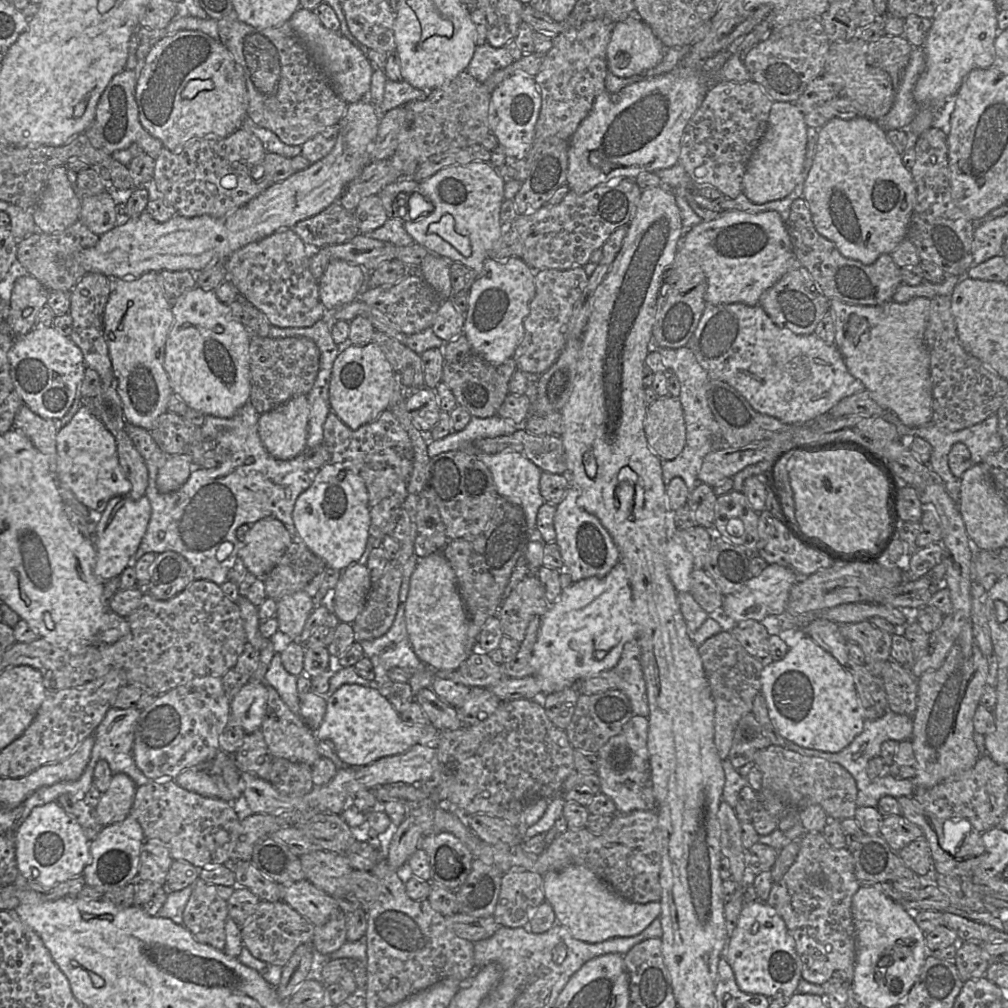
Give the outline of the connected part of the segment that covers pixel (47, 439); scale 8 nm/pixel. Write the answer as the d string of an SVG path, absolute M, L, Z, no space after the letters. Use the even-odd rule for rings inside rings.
M22 405L15 414L12 427L23 433L49 463L51 472L57 471L56 427L54 419L42 418Z

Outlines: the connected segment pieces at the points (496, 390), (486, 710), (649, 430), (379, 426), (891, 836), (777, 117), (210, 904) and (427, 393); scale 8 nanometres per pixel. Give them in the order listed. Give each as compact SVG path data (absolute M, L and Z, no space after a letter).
M471 353L458 362L444 362L442 381L450 388L458 405L466 408L472 416L487 418L498 414L509 394L508 384L516 369L512 357L500 365L494 365L480 355Z
M472 687L464 703L456 711L463 725L476 725L491 716L501 702L489 689Z
M658 398L646 411L644 432L649 447L661 459L671 461L683 450L686 426L679 398Z
M389 410L357 430L350 429L333 411L324 423L324 442L331 461L341 464L354 474L359 474L365 482L370 507L395 493L398 488L406 488L412 473L414 451L408 433Z
M899 815L884 817L880 827L880 835L895 852L924 836L919 826Z
M774 101L768 117L767 128L747 161L742 179L742 193L753 204L781 200L795 188L803 171L807 125L802 114L792 102Z
M198 879L183 911L183 926L199 943L223 951L226 943L225 924L228 917L227 902L218 894L216 886Z
M425 386L412 393L406 403L416 427L423 432L431 431L441 412L435 389Z

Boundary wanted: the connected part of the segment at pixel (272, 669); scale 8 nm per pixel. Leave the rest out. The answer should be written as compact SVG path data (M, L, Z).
M275 652L267 672L264 683L272 686L290 710L299 714L300 694L297 690L298 676L290 674L283 666L280 653Z

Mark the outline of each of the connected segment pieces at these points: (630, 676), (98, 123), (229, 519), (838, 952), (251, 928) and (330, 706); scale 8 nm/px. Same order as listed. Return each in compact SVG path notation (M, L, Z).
M636 639L627 642L617 665L612 669L619 677L619 685L616 689L621 690L629 698L634 715L649 716L649 706L646 693L646 682L640 662L640 647Z
M124 69L112 77L99 99L95 119L84 133L94 148L108 154L117 150L126 150L132 144L138 144L144 153L156 159L163 145L159 139L150 135L139 121L139 111L135 99L138 74L139 72L135 70Z
M251 401L244 404L233 417L219 418L206 415L201 425L205 440L213 440L229 450L229 458L217 468L206 469L194 467L187 481L176 491L161 493L157 489L156 479L160 467L167 459L149 431L125 421L125 430L137 451L144 459L148 471L148 484L145 495L151 506L150 519L144 536L134 555L128 561L128 567L134 567L139 558L153 552L159 554L173 551L182 555L193 567L195 579L209 580L217 585L227 581L229 569L233 566L241 547L241 541L236 537L236 530L243 524L254 524L265 517L280 520L294 539L297 531L293 521L293 509L298 496L307 490L313 482L313 474L307 467L305 453L291 460L274 458L264 447L258 432L260 414Z
M806 832L799 840L799 852L794 863L777 882L773 882L766 903L782 918L795 942L802 964L801 978L818 985L827 982L835 971L846 973L848 988L854 977L856 937L851 904L853 895L861 887L854 873L854 860L847 848L835 849L823 833Z
M260 901L256 911L241 928L243 945L257 959L284 967L302 944L312 943L315 926L284 901Z
M344 684L327 698L327 707L323 721L314 735L319 740L330 740L337 756L348 766L365 766L380 758L397 755L416 744L434 744L436 748L439 731L429 723L426 725L407 725L394 709L388 698L372 687L358 684Z

